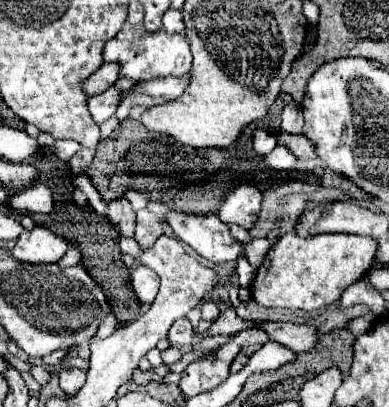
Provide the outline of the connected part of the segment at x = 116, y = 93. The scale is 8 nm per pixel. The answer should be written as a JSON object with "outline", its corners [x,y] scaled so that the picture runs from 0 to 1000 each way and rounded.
{"outline":[[[283,214],[267,229],[231,238],[226,243],[226,268],[231,268],[242,297],[247,302],[278,297],[298,278],[308,238],[314,238],[314,219],[303,219],[303,214]]]}

